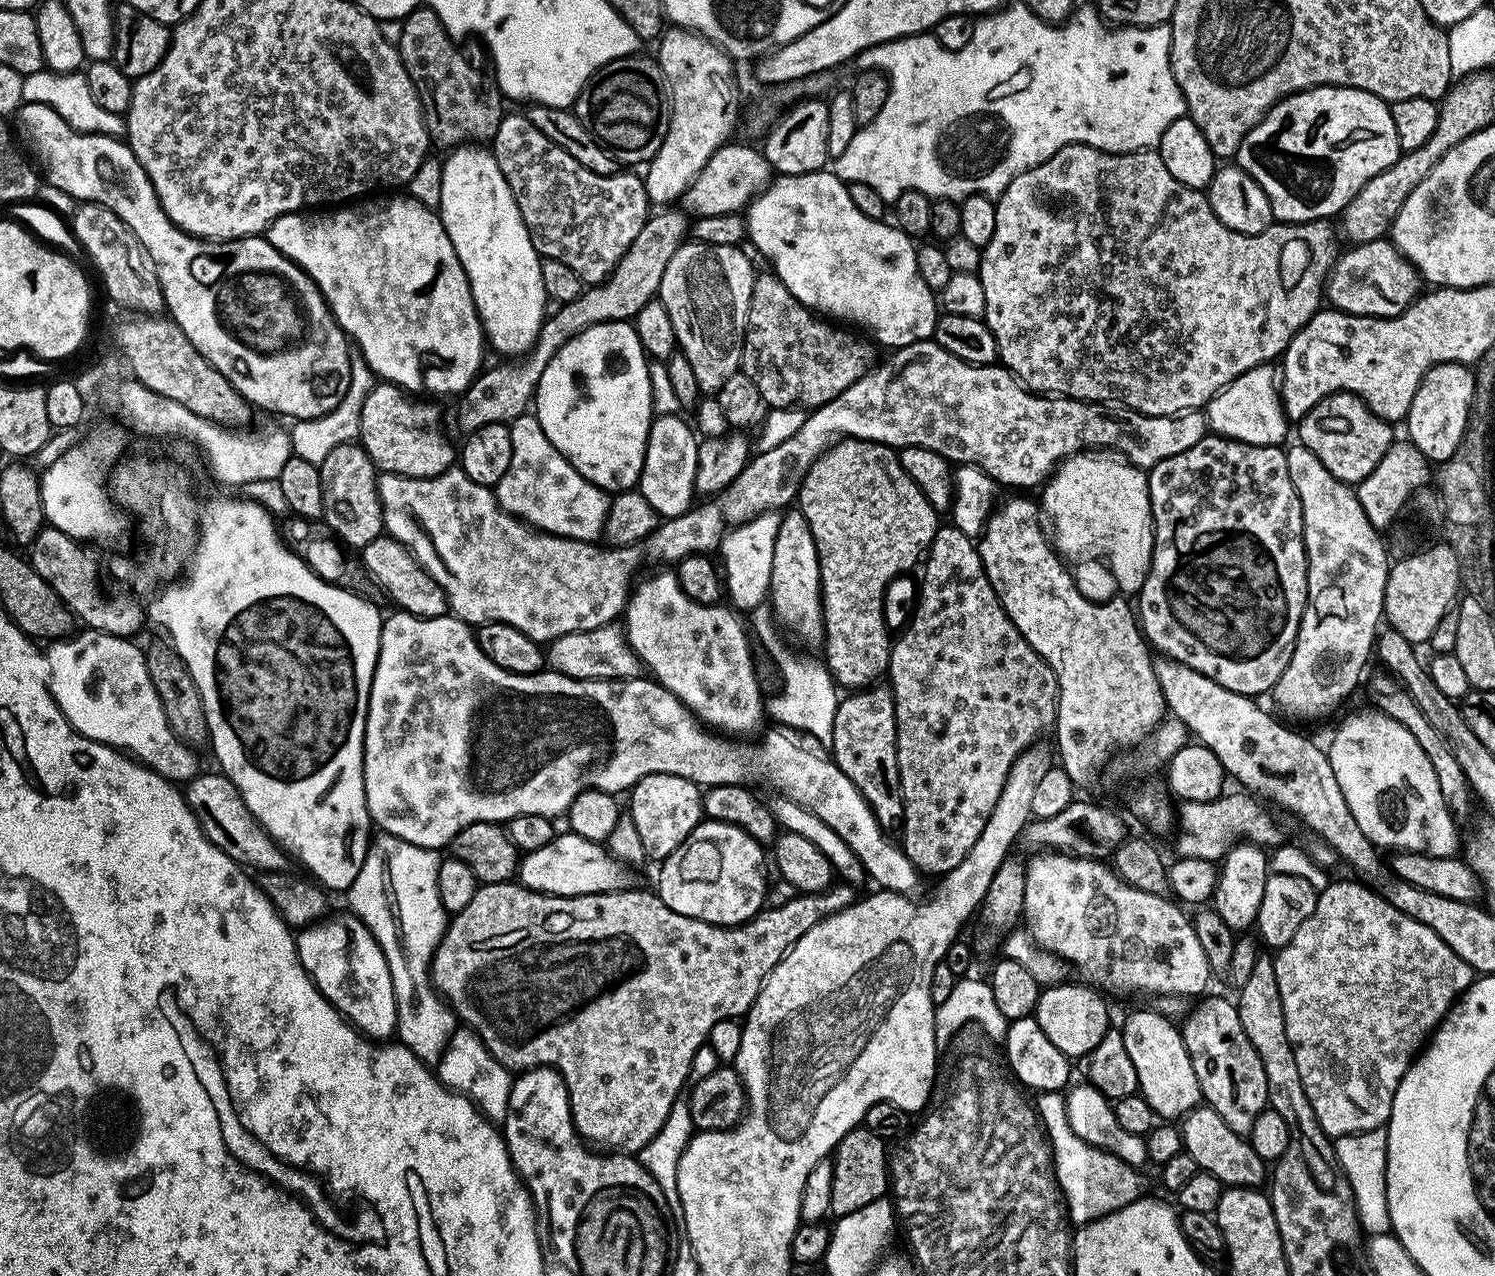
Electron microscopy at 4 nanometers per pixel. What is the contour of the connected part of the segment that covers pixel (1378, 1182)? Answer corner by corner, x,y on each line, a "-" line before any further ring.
1387,1127
1355,1132
1335,1137
1336,1157
1350,1182
1354,1194
1356,1216
1361,1229
1368,1236
1377,1236
1392,1232
1390,1206
1386,1198
1386,1166
1388,1165
1388,1130

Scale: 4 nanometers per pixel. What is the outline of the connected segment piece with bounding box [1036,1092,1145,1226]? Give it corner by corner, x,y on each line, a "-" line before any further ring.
1059,1092
1039,1093
1036,1108
1040,1123
1048,1134
1048,1143
1052,1146
1052,1167
1056,1169
1056,1187
1062,1190
1064,1204
1068,1207
1068,1219
1073,1225
1083,1226
1091,1220
1102,1218
1130,1202
1145,1195
1144,1180
1140,1177
1139,1167
1127,1164
1114,1154
1090,1146
1070,1130
1066,1118
1065,1097

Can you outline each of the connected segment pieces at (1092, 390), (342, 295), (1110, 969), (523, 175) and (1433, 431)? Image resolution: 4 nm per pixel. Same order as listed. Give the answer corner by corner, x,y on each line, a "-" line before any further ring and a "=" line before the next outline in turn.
1067,144
1046,162
1014,177
995,206
994,238
982,250
978,275
986,294
982,319
994,334
999,363
1030,392
1069,396
1071,400
1115,402
1147,416
1176,416
1179,412
1203,409
1216,393
1246,374
1246,370
1275,361
1275,356
1283,357
1294,334
1310,322
1315,312
1321,311
1328,275
1338,259
1338,232
1328,220
1307,220
1304,224
1274,222
1256,236
1230,230
1214,214
1207,195
1178,182
1166,170
1166,162
1162,162
1156,150
1110,153
1089,145
=
380,194
375,198
364,198
359,202
349,203
347,206
336,206
331,210
291,212
278,217
268,225
266,238
272,243
272,247
279,250
281,256
293,260
297,269
303,272
305,277
312,281
314,287
324,295
333,318
338,322
344,335
349,341
354,342
355,347
363,354
364,361
370,366
373,376
381,381
395,384
397,388
402,388
405,392
415,394
420,398
436,398
432,396
456,398
463,394
471,386
472,381
480,375
482,371
480,359
484,356
484,348
486,352
486,337
484,328
480,325
480,316
476,313
468,275
466,270
462,270
462,262
458,262
458,254
454,254
454,246
446,234
439,215
433,209
422,206
422,202
418,202
413,196
=
1045,850
1033,855
1026,864
1026,902
1024,903
1023,914
1023,919
1026,922
1028,920
1026,931
1032,935
1032,941
1038,947
1044,948
1047,952
1053,952
1055,956
1059,956
1064,961
1065,965
1071,966
1073,969
1076,967
1080,971
1079,979
1081,981
1087,982
1100,990
1109,988
1112,992
1149,992
1149,997
1152,998
1158,996
1193,998
1192,996
1197,995
1196,997
1199,997
1209,991
1210,973
1206,962
1206,954
1202,954
1202,945
1198,943
1198,934
1194,934
1194,926
1189,913
1187,911
1184,913
1183,910
1185,911
1185,909
1183,907
1180,907
1180,909
1175,908
1175,906
1180,907
1173,903
1168,896
1155,896
1154,894
1146,894
1142,890
1134,890
1134,886
1127,884
1116,873
1115,868
1098,860
1088,860
1084,856
1064,856
1060,852
=
505,114
498,126
498,134
490,141
490,151
498,162
498,170
502,170
502,178
506,178
514,194
514,202
518,202
524,225
541,257
566,262
586,286
603,284
612,275
614,266
618,266
622,254
630,250
630,242
638,238
638,230
642,230
650,215
643,179
635,176
632,170
617,170
610,176
586,170
582,162
574,162
562,146
554,146
554,142
550,142
550,138
546,138
546,134
542,134
542,130
531,124
524,114
=
1436,364
1428,370
1414,394
1414,402
1410,402
1410,410
1406,417
1408,424
1407,439
1430,462
1448,460
1454,450
1466,439
1468,415
1472,413
1472,401
1476,399
1476,373
1466,364

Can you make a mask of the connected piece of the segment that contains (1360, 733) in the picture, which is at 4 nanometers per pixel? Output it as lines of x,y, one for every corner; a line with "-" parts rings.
1367,711
1346,717
1332,745
1326,748
1330,766
1334,766
1334,778
1338,778
1338,786
1342,786
1342,798
1346,798
1346,806
1350,806
1350,814
1354,814
1362,834
1366,834
1366,838
1370,838
1370,842
1374,842
1381,850
1456,856
1462,844
1461,837
1456,837
1457,821
1448,811
1442,790
1438,790
1438,778
1434,778
1434,766
1430,766
1430,758
1426,758
1422,746
1418,746
1414,734
1410,734
1402,722
1394,722
1394,718
1383,712

